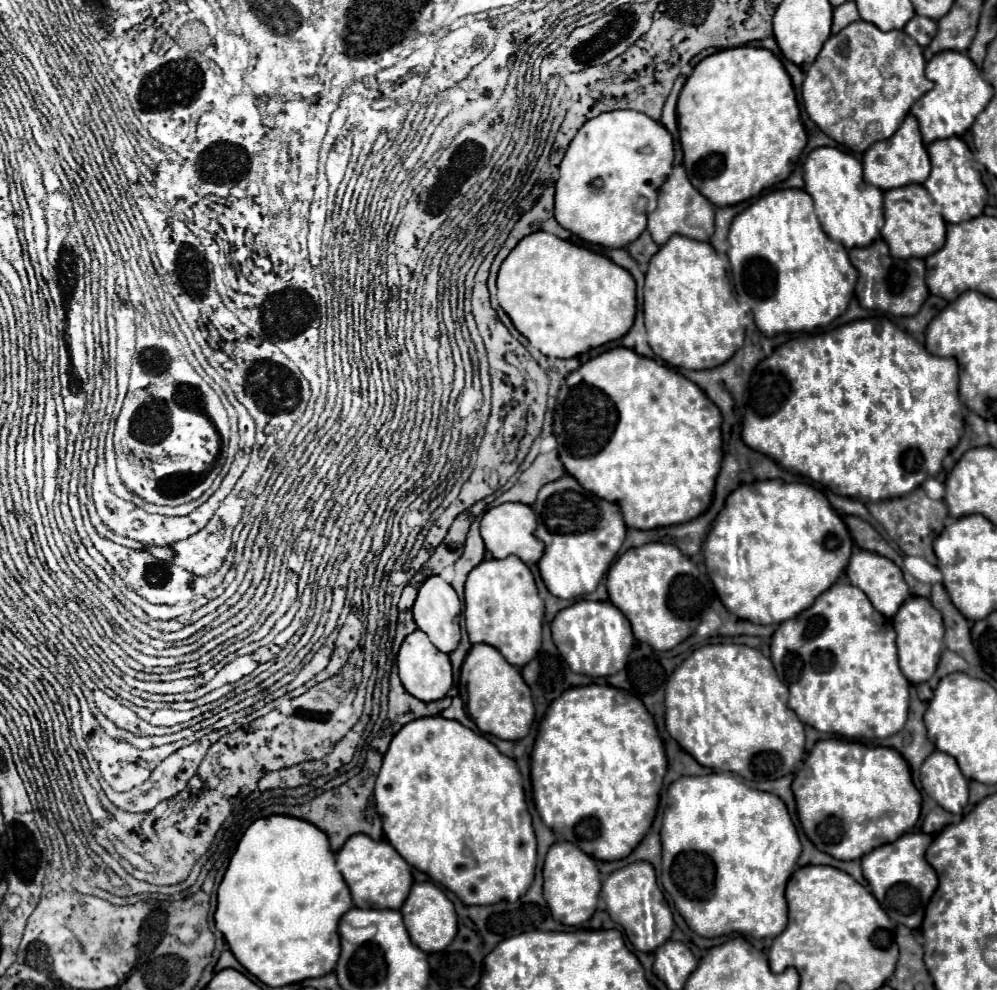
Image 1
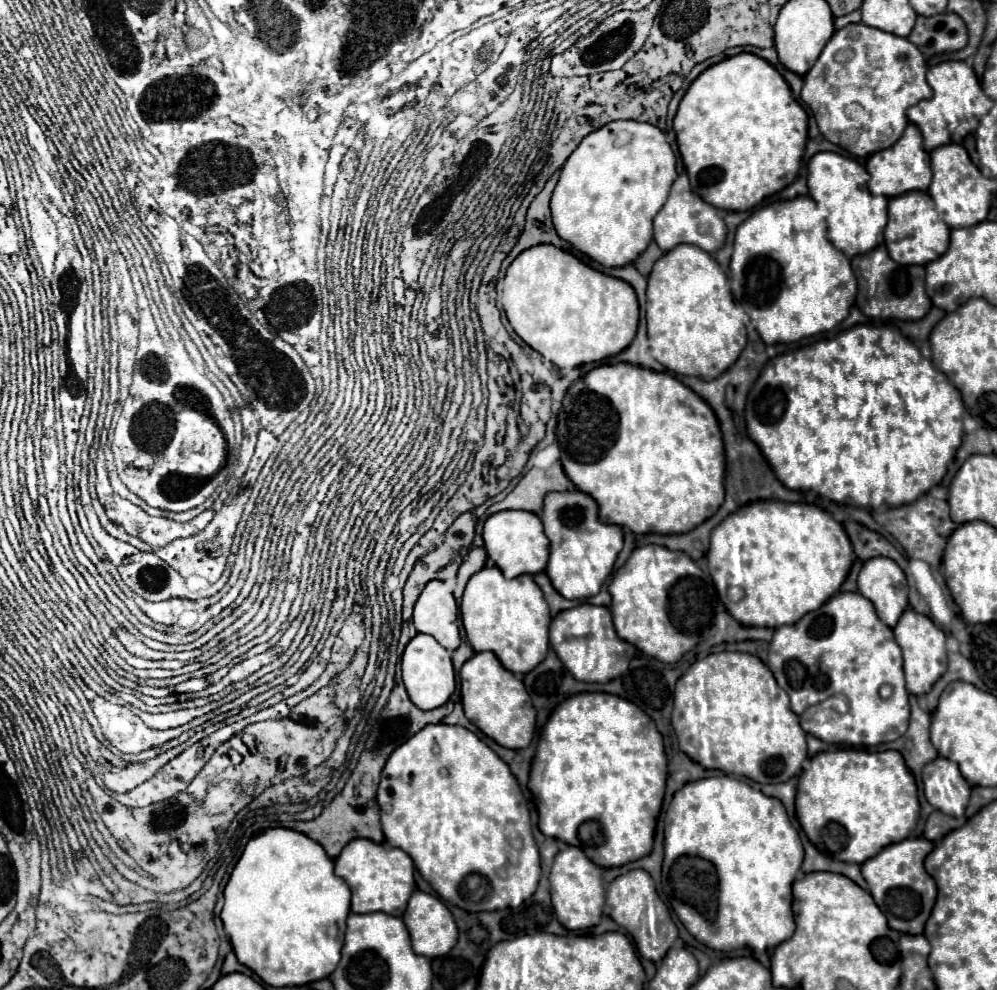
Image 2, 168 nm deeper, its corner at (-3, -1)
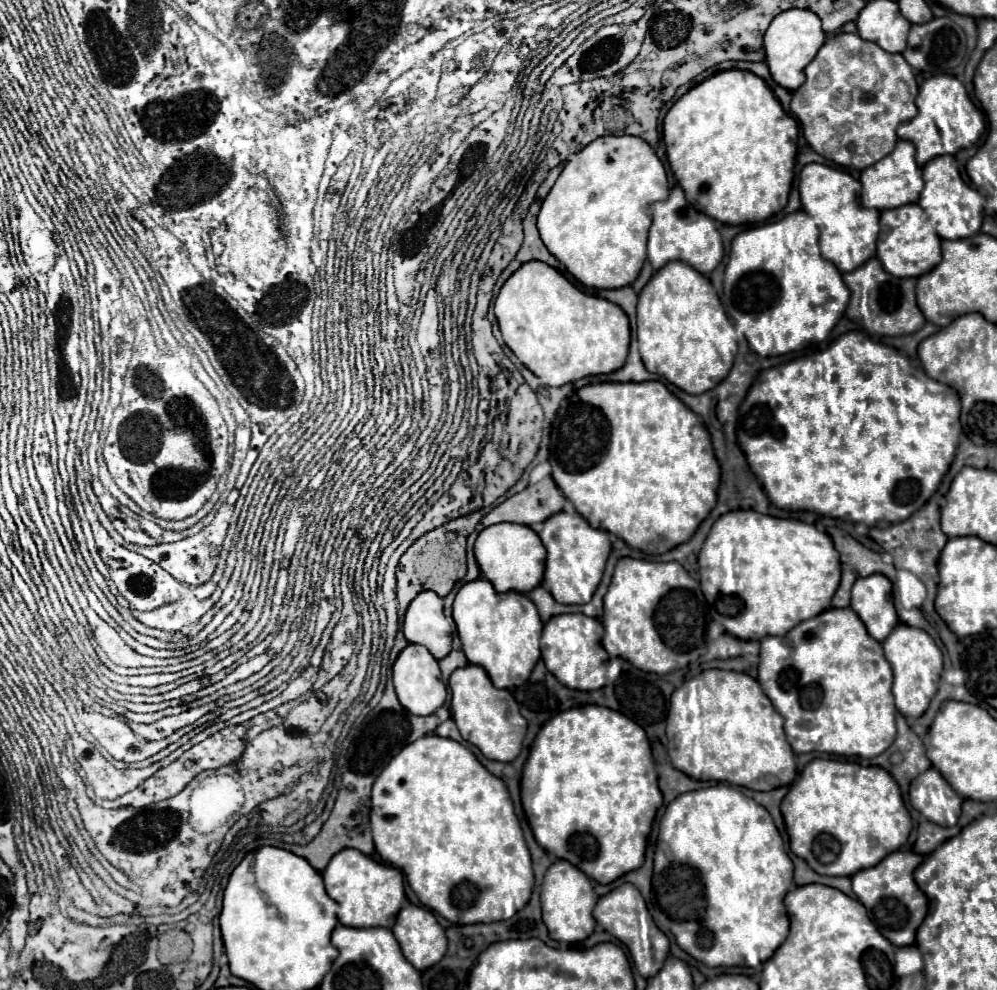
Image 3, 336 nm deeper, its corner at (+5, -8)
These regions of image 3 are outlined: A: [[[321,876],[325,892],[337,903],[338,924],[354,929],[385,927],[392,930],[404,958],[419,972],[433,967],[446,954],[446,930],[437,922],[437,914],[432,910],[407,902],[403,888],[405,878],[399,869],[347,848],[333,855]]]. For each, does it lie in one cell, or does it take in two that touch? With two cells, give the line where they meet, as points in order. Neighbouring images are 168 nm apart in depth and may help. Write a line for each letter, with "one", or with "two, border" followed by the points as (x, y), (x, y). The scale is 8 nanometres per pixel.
A: two, border (407, 902), (395, 916), (392, 929)

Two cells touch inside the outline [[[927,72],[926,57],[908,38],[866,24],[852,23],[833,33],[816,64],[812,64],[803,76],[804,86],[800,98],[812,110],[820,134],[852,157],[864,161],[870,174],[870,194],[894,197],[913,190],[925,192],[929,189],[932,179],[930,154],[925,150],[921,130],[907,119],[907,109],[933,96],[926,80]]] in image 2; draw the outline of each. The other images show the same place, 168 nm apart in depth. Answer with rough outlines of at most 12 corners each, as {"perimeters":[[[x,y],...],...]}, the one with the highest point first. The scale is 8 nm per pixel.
{"perimeters":[[[836,30],[803,76],[825,139],[865,161],[933,96],[908,38]],[[909,123],[864,161],[869,193],[925,192],[932,179],[921,130]]]}

